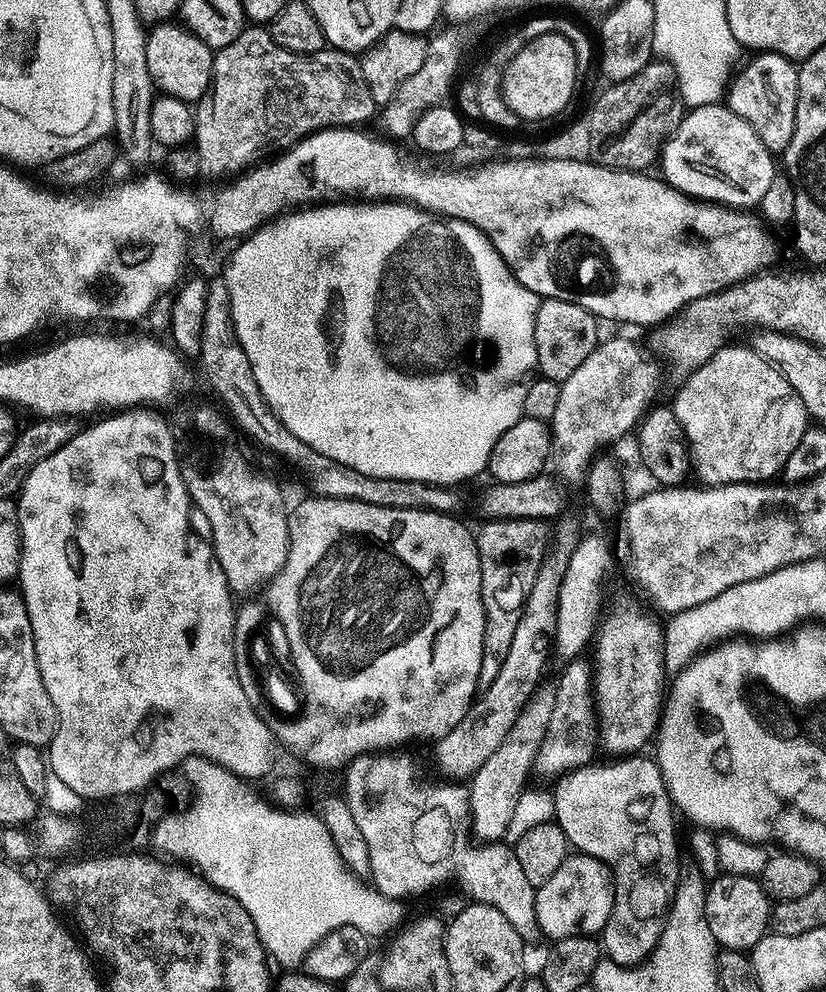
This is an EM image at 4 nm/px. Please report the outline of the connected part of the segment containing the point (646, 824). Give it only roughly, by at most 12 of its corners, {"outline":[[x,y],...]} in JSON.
{"outline":[[651,755],[571,769],[612,870],[602,952],[635,968],[680,880],[677,813]]}

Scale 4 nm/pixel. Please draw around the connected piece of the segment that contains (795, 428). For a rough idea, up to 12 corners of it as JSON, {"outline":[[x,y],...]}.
{"outline":[[721,346],[670,407],[701,485],[781,475],[810,427],[751,346]]}

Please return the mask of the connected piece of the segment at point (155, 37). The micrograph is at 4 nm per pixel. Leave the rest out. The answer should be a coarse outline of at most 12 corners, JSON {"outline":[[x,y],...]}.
{"outline":[[187,28],[148,32],[146,66],[163,95],[198,102],[214,52]]}

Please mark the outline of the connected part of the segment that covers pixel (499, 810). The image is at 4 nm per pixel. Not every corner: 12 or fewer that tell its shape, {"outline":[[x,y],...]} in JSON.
{"outline":[[530,700],[470,777],[470,832],[503,839],[553,712]]}

